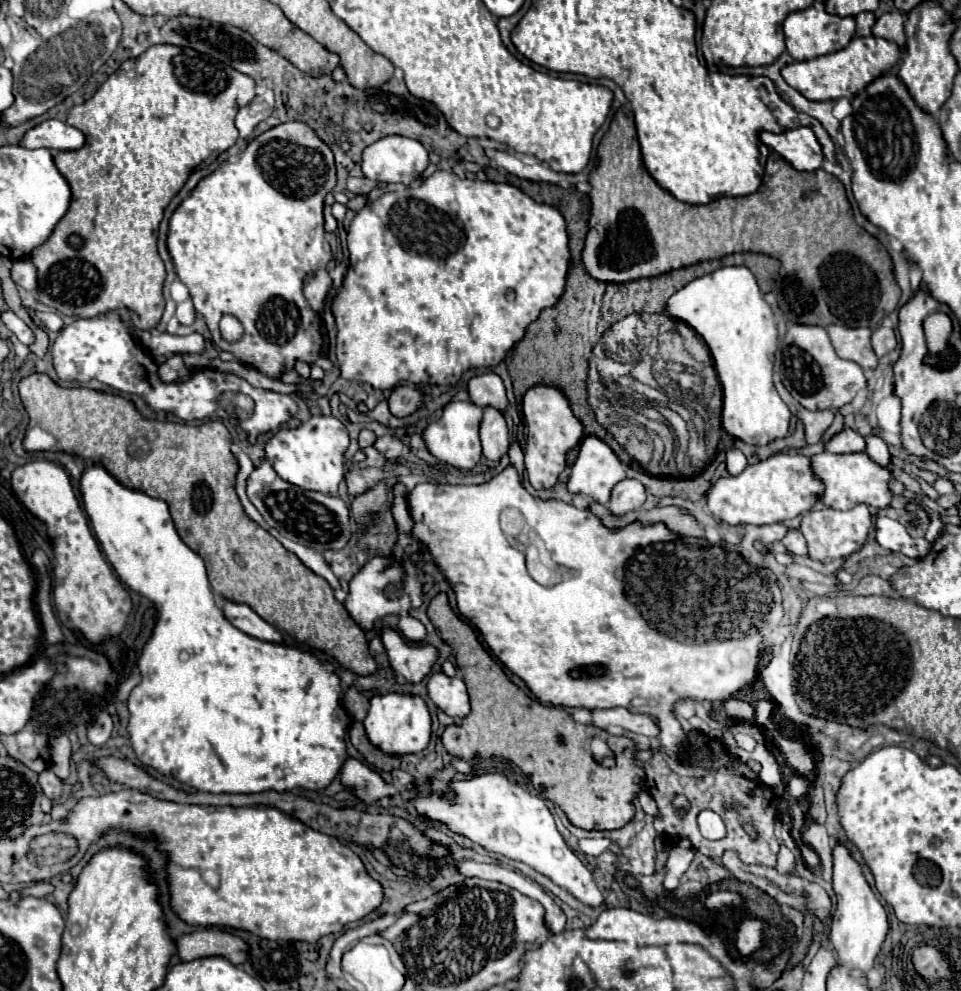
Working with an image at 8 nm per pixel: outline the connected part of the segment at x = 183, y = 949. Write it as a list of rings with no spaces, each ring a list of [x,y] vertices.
[[[196,930],[176,938],[174,944],[182,962],[222,956],[234,966],[240,966],[240,962],[248,958],[248,944],[242,938],[224,930]]]

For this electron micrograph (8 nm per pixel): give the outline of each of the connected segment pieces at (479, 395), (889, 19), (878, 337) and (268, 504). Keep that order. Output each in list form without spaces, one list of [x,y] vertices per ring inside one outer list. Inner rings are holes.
[[[486,372],[482,376],[474,376],[468,382],[468,394],[470,394],[470,400],[480,408],[492,406],[492,408],[500,410],[502,414],[508,408],[504,384],[502,384],[500,376],[496,376],[494,372]]]
[[[888,12],[888,14],[882,14],[874,28],[872,28],[872,34],[874,36],[882,36],[886,40],[892,40],[896,42],[898,46],[906,46],[906,34],[904,34],[904,16],[900,12]]]
[[[880,326],[874,330],[872,334],[872,348],[878,356],[884,356],[888,354],[890,350],[896,348],[896,336],[894,336],[894,330],[890,326]]]
[[[260,462],[254,472],[246,480],[246,494],[248,500],[256,506],[256,510],[264,516],[270,528],[278,530],[282,536],[290,538],[292,542],[298,542],[302,546],[314,548],[318,552],[324,550],[340,550],[350,540],[350,520],[348,520],[348,508],[344,500],[322,494],[322,492],[310,492],[302,490],[294,484],[288,484],[282,480],[270,462]]]

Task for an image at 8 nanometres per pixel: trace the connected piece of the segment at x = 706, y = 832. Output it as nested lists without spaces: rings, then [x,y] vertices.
[[[700,812],[698,814],[698,826],[700,826],[702,836],[708,840],[720,840],[726,836],[724,822],[716,812]]]

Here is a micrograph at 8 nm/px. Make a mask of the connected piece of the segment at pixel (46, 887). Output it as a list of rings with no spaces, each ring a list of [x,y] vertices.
[[[36,882],[34,886],[28,886],[28,888],[22,888],[18,894],[20,896],[36,896],[36,898],[44,898],[48,894],[52,894],[54,886],[48,884],[48,882]]]

